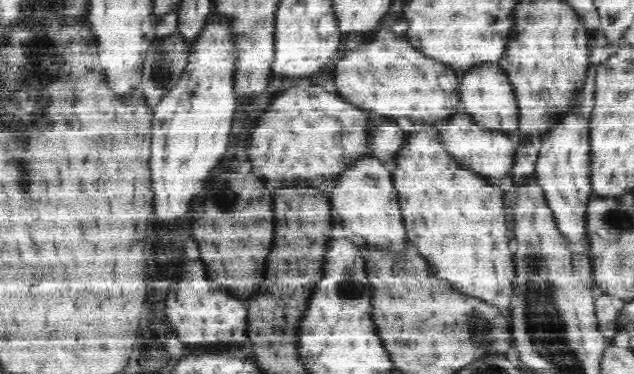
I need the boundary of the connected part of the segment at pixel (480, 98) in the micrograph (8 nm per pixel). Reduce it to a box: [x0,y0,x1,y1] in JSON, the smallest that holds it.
[459,62,519,133]

